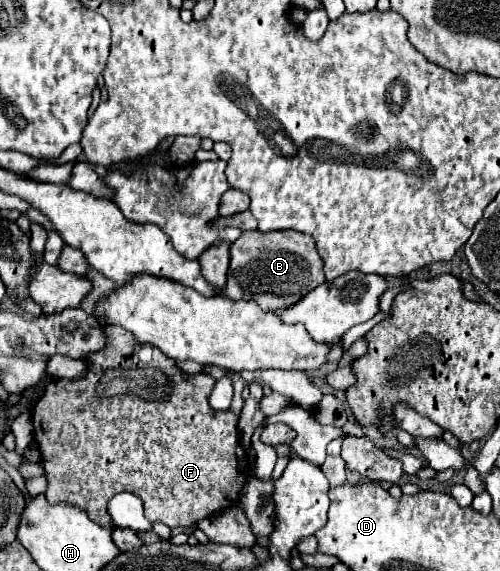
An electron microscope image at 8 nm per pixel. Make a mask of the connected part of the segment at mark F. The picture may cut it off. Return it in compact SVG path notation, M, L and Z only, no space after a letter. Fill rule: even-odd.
M104 325L104 333L106 333L106 345L104 345L104 349L94 351L86 357L86 365L88 365L86 373L80 379L54 379L54 381L50 381L48 387L44 389L42 397L38 399L36 407L34 407L34 415L32 415L34 439L40 447L42 465L44 465L44 471L48 475L48 491L46 491L48 501L52 501L52 503L68 501L72 505L80 505L80 507L88 509L88 515L98 525L104 525L104 527L112 523L110 515L106 513L106 505L116 493L122 493L122 491L134 493L142 499L144 513L146 513L146 519L150 523L162 521L168 527L190 527L192 523L196 523L204 517L210 517L212 513L220 513L228 507L234 507L238 497L240 497L240 489L244 487L246 477L248 477L248 471L246 471L248 459L246 459L246 451L242 449L240 439L238 439L238 415L232 413L230 409L228 411L214 411L208 403L208 397L216 385L216 379L206 375L206 373L202 373L202 375L198 373L194 377L184 377L182 369L176 367L176 361L172 361L170 357L164 357L164 353L160 353L160 349L136 341L136 337L132 333L128 333L126 329L120 329L116 325ZM132 369L160 369L160 373L168 373L168 389L172 389L172 393L168 395L168 401L144 401L144 397L140 399L136 389L132 389L132 385L128 385L128 377L132 377Z

